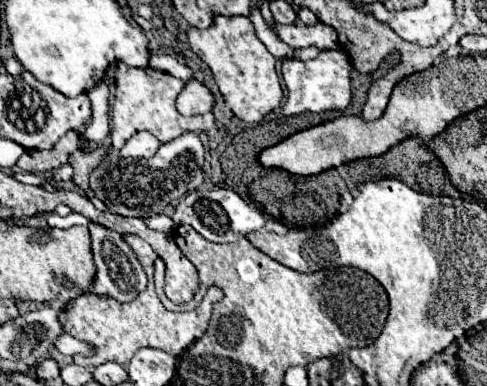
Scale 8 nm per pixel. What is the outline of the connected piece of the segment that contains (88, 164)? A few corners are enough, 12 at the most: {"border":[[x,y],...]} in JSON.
{"border":[[105,148],[77,150],[69,156],[73,181],[89,188],[89,172],[103,162]]}

